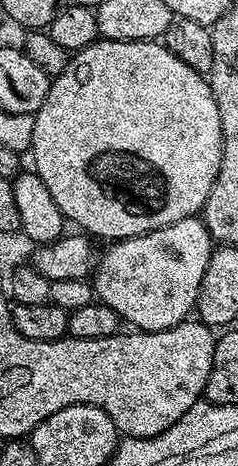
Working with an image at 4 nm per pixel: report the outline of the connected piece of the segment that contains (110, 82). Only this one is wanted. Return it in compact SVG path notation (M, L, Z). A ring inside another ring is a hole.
M99 40L88 48L77 51L71 57L68 68L51 81L48 96L44 96L44 104L40 104L34 115L30 150L34 154L33 173L44 180L48 192L52 192L52 200L60 208L63 219L75 222L79 231L93 236L95 239L121 240L134 238L138 234L146 234L150 230L159 230L168 224L176 224L185 218L193 218L201 211L208 200L208 192L212 192L212 184L220 172L222 159L222 129L220 128L220 112L216 108L216 100L210 91L209 81L198 74L184 60L176 60L172 52L163 46L161 41L144 42L107 42Z

